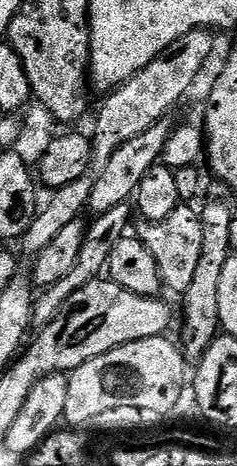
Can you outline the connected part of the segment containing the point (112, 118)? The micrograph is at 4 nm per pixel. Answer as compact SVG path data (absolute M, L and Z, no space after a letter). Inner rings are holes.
M197 28L172 42L163 52L144 70L140 70L128 82L121 84L105 97L102 109L94 120L94 132L92 131L92 147L94 149L94 161L90 163L90 172L97 174L108 166L108 158L124 146L124 142L132 142L132 138L140 138L156 122L167 119L170 111L185 98L190 92L190 87L198 80L198 75L206 68L206 63L214 56L213 31Z

